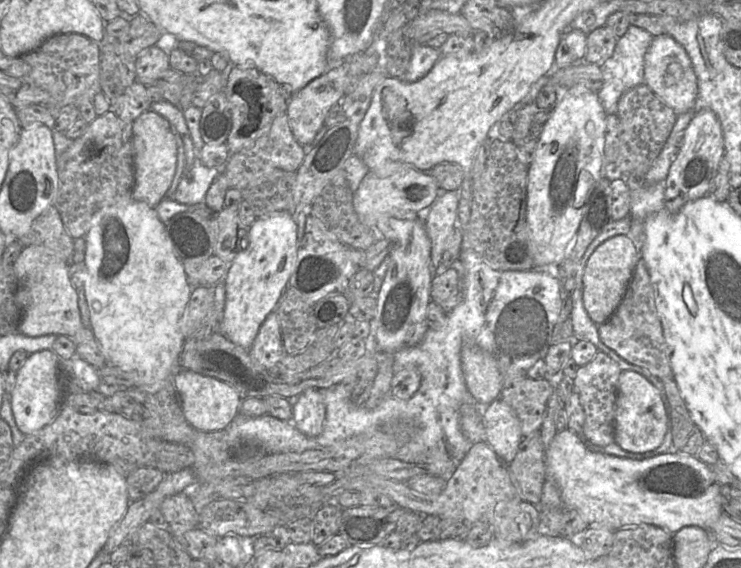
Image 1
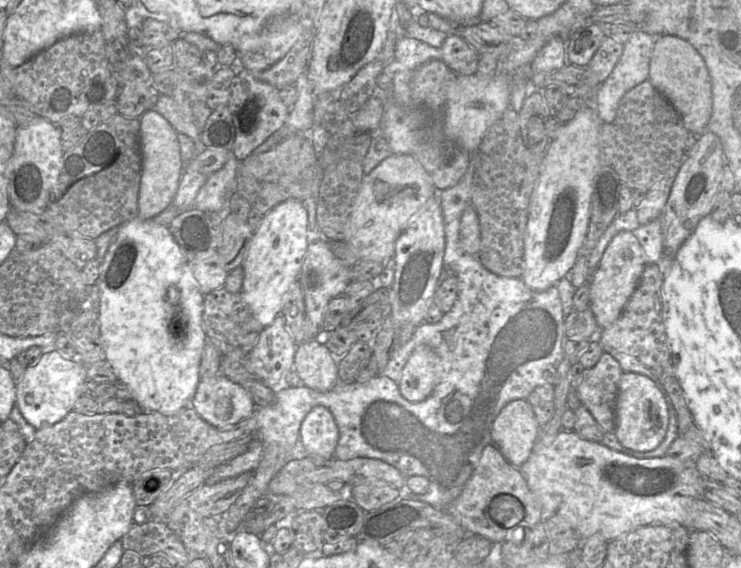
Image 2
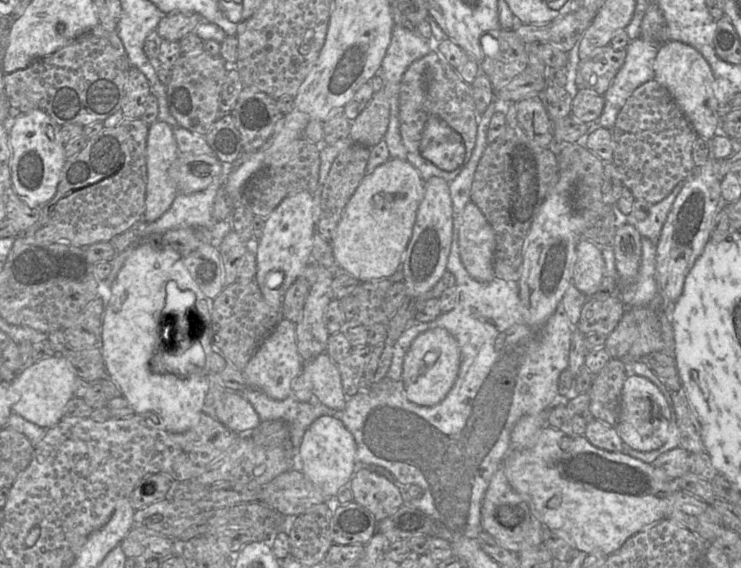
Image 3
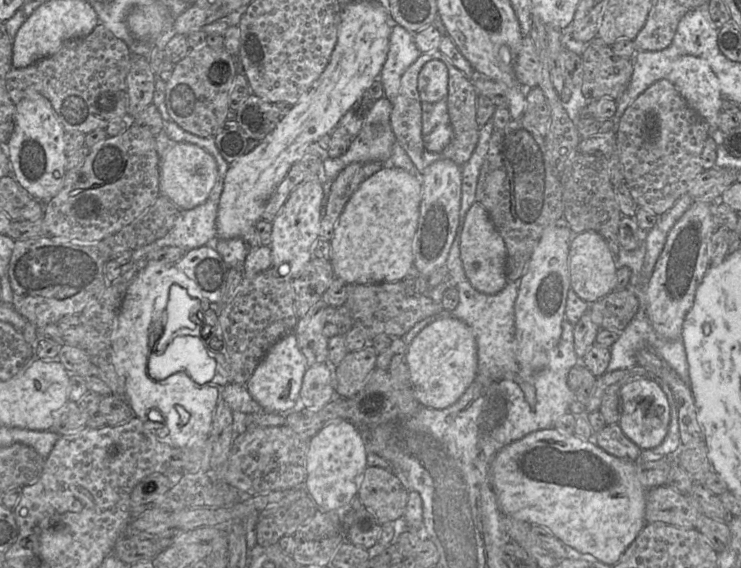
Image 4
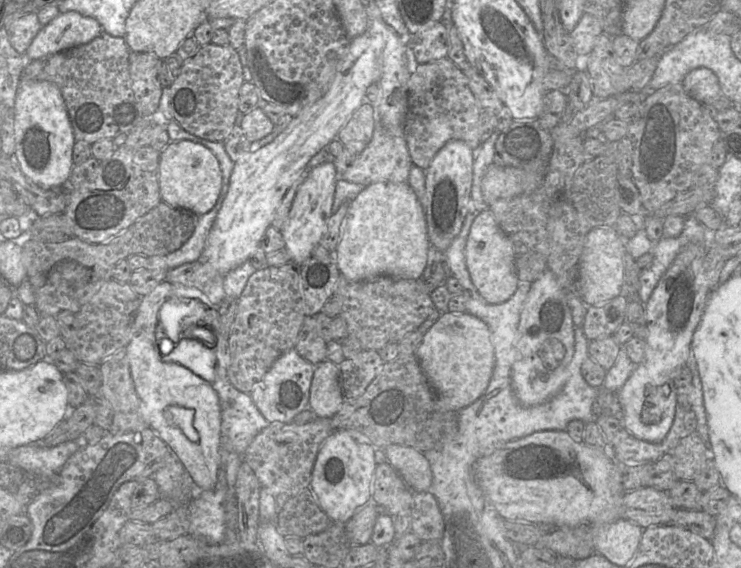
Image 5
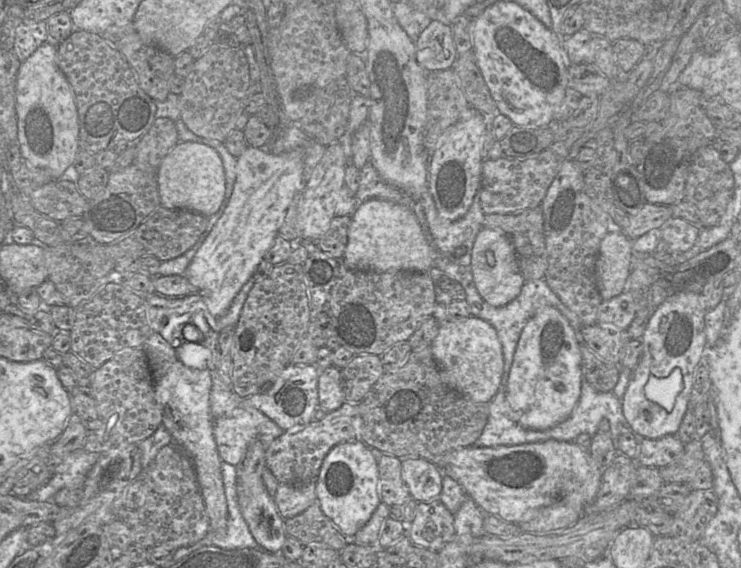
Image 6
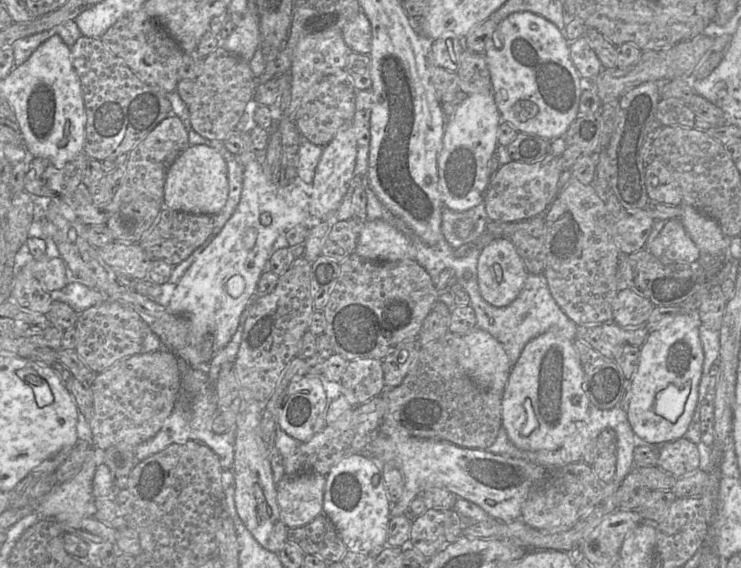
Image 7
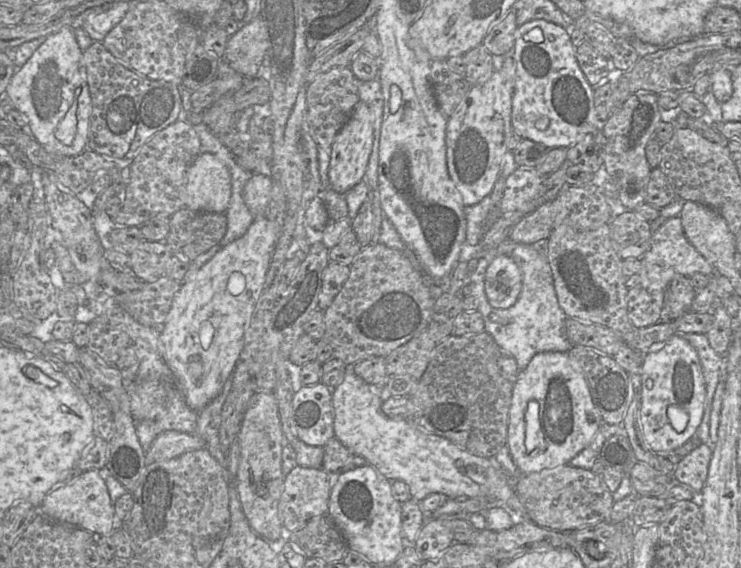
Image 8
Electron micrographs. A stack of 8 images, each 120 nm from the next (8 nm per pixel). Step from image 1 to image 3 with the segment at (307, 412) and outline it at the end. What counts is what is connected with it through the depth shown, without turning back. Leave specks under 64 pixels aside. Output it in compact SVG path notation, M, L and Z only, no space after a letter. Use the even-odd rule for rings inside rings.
M323 415L304 433L295 468L299 468L327 499L332 499L342 487L349 485L356 472L356 450L355 439L343 422L336 417Z

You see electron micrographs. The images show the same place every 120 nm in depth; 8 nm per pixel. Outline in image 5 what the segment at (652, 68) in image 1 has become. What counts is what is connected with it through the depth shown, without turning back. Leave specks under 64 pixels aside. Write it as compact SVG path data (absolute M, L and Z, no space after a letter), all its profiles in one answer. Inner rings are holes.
M708 68L691 70L682 81L685 91L700 103L713 102L723 95L716 75Z

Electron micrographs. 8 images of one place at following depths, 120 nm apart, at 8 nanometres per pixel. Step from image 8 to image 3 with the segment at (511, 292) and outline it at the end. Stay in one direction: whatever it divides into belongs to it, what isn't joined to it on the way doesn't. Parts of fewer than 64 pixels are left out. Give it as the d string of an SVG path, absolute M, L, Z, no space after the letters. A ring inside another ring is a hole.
M468 202L459 229L459 251L472 278L480 282L495 278L495 245L495 233L485 215L475 203Z

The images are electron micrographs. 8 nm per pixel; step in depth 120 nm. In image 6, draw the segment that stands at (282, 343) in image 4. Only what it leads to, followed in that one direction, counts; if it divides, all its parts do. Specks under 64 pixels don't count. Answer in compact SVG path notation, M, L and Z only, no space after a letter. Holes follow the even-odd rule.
M289 364L270 385L270 387L258 394L254 394L247 398L249 403L256 409L262 411L266 416L273 420L284 431L289 430L294 426L310 423L313 420L315 412L319 407L318 398L318 378L320 369L316 365L304 364Z

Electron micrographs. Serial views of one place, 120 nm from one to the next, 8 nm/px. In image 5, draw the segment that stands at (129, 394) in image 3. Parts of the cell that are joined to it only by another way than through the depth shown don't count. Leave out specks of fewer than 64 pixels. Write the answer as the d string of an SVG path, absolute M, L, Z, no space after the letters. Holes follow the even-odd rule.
M167 280L141 297L125 350L144 422L178 455L197 491L213 490L218 481L220 467L221 411L218 394L212 383L200 378L188 368L165 361L156 336L161 306L169 298L183 297L208 302L207 295L201 290Z

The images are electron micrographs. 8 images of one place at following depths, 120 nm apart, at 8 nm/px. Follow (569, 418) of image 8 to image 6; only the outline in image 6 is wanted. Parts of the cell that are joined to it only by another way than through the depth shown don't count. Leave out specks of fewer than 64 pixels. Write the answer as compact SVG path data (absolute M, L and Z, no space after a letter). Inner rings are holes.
M554 307L540 309L520 335L506 386L506 398L514 418L527 429L546 430L572 413L583 380L579 334Z

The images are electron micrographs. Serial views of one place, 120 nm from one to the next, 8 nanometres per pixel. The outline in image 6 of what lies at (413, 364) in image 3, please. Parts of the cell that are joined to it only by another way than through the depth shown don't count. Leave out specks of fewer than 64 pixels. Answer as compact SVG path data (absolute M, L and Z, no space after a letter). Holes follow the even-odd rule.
M469 316L440 323L430 348L448 387L474 402L489 403L497 394L504 372L504 356L497 332L489 322Z

